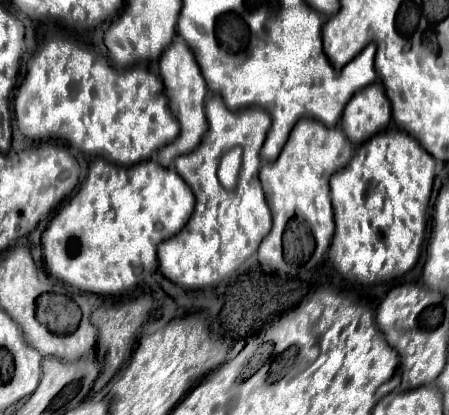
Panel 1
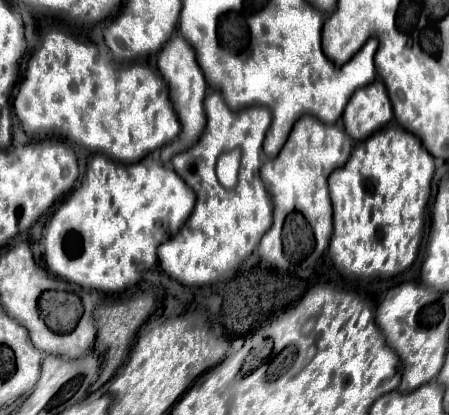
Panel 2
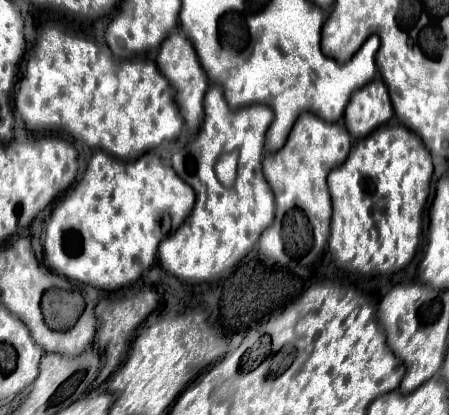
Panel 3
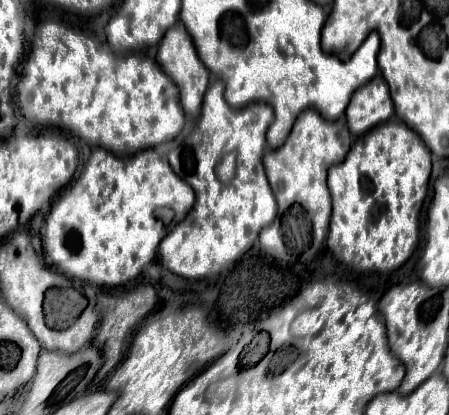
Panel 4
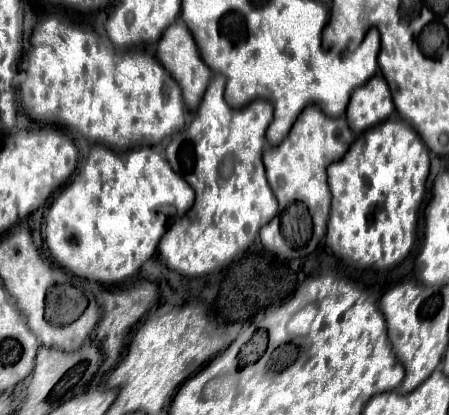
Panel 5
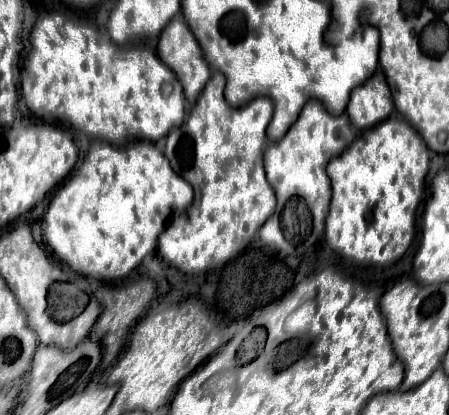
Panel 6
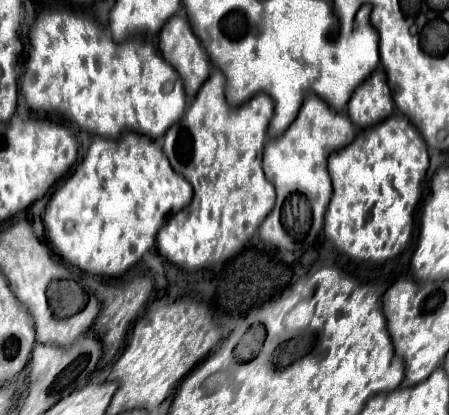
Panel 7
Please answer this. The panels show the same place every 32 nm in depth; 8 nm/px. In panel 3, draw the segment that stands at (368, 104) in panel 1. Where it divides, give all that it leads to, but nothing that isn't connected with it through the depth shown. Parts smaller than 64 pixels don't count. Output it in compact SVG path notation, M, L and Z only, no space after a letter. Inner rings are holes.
M380 78L356 90L346 106L344 124L350 136L366 138L394 116L388 90Z

